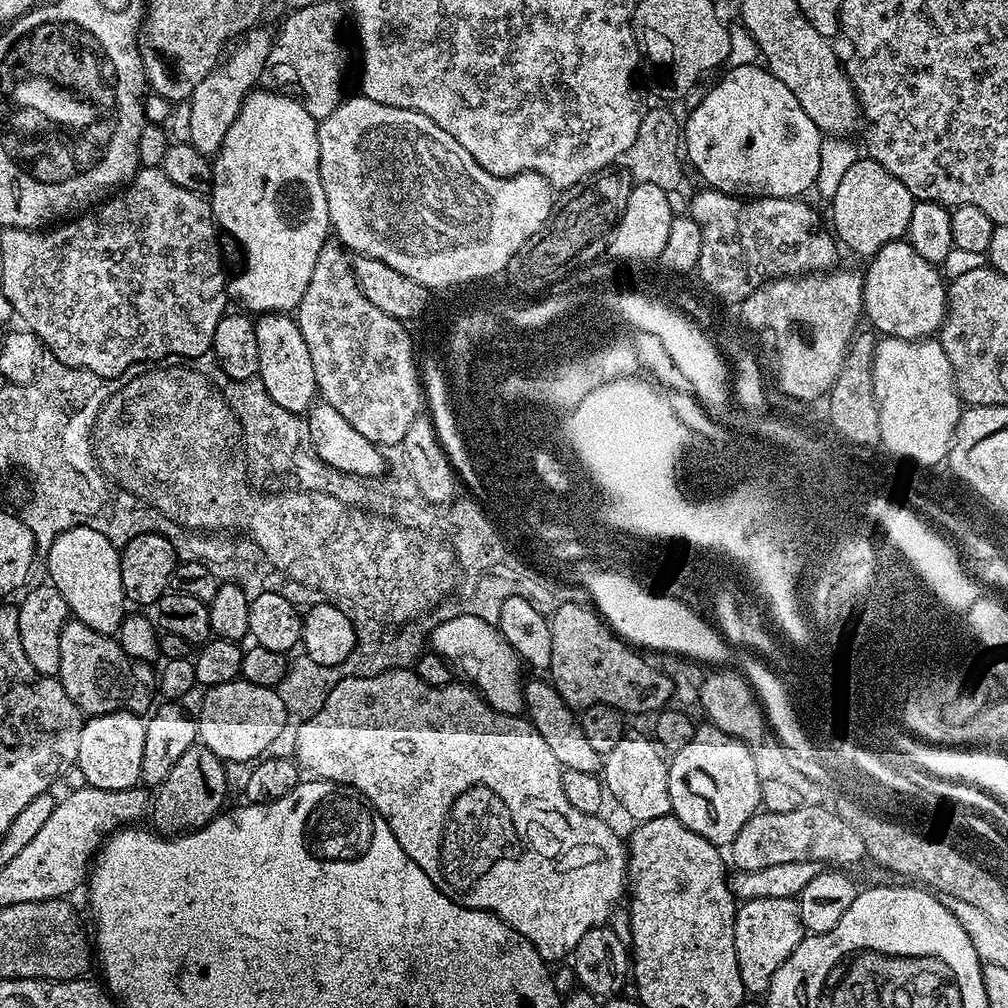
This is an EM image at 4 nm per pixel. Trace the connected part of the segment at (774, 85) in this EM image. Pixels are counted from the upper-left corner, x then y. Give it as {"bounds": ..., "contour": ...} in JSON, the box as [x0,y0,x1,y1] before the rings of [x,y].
{"bounds":[682,63,822,198],"contour":[[[759,63],[737,64],[729,67],[729,72],[717,82],[716,85],[709,87],[702,98],[702,102],[698,107],[687,113],[686,119],[682,124],[682,148],[686,153],[686,160],[689,165],[696,167],[696,172],[705,181],[707,187],[717,188],[719,192],[731,192],[733,196],[741,198],[755,198],[758,196],[790,196],[800,198],[805,195],[807,188],[811,189],[818,178],[818,166],[820,165],[820,142],[822,133],[818,126],[814,126],[814,122],[810,122],[810,114],[806,114],[806,110],[802,110],[802,106],[798,102],[798,98],[794,98],[794,94],[790,94],[790,90],[786,90],[786,86],[782,86],[782,82],[778,82],[778,78],[774,78],[774,74],[770,74],[768,69]]]}

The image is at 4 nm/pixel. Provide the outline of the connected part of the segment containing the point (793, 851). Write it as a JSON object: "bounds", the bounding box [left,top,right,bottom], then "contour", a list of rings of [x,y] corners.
{"bounds":[730,802,865,872],"contour":[[[804,802],[790,814],[760,810],[752,815],[730,845],[732,860],[742,872],[761,872],[782,862],[816,862],[821,866],[848,866],[865,859],[864,843],[858,830],[831,813],[823,803]]]}

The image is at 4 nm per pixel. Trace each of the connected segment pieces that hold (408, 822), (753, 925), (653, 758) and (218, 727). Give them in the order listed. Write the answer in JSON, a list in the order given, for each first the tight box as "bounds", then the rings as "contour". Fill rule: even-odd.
[{"bounds":[294,667,628,962],"contour":[[[411,667],[389,668],[387,672],[374,677],[346,678],[338,682],[326,698],[325,705],[298,730],[294,759],[305,773],[317,780],[346,784],[360,792],[390,826],[396,839],[396,847],[403,850],[413,864],[418,865],[430,882],[434,882],[439,895],[450,898],[465,910],[473,908],[493,912],[519,936],[531,942],[543,960],[555,962],[563,956],[564,959],[571,957],[578,942],[582,942],[582,934],[607,925],[609,916],[625,895],[628,879],[625,841],[622,836],[620,840],[619,834],[606,821],[600,820],[599,815],[587,816],[582,814],[582,810],[574,810],[574,806],[570,806],[566,794],[562,794],[562,769],[558,758],[554,758],[550,746],[546,746],[542,734],[538,734],[531,720],[520,714],[494,710],[479,692],[460,684],[451,682],[442,686],[428,685],[416,676]]]},{"bounds":[734,898,805,993],"contour":[[[753,898],[743,901],[736,909],[734,950],[745,993],[767,993],[778,966],[790,958],[792,951],[804,941],[805,935],[795,899]]]},{"bounds":[602,734,672,822],"contour":[[[625,734],[618,746],[602,760],[602,779],[607,795],[620,803],[621,810],[632,822],[662,818],[672,811],[667,785],[669,761],[660,757],[661,749],[649,737],[648,740],[644,736]]]},{"bounds":[198,678,286,762],"contour":[[[237,678],[209,688],[203,694],[205,695],[204,701],[200,704],[200,716],[198,715],[198,740],[223,762],[229,760],[259,761],[286,724],[286,708],[275,687],[254,685],[248,680]]]}]

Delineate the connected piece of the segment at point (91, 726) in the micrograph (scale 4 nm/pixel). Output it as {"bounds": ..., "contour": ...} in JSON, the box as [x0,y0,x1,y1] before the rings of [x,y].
{"bounds":[78,712,146,790],"contour":[[[111,712],[101,716],[88,716],[82,726],[82,738],[78,738],[78,772],[84,775],[83,783],[98,790],[126,790],[141,783],[143,747],[146,746],[145,721],[135,712]]]}

